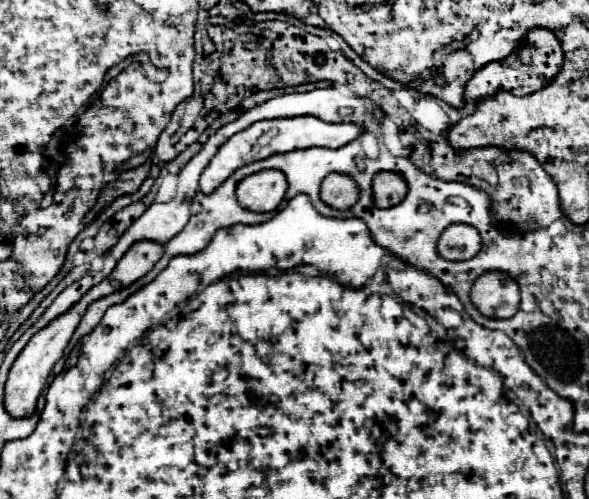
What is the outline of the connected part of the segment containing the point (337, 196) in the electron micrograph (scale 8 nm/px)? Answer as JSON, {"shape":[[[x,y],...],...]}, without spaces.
{"shape":[[[329,173],[321,185],[321,199],[339,211],[345,211],[357,203],[359,187],[353,179],[349,179],[349,175]]]}

